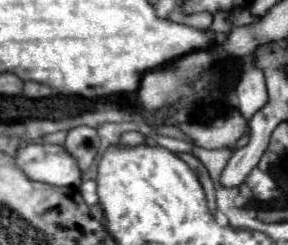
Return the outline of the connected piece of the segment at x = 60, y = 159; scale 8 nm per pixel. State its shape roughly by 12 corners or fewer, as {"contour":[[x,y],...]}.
{"contour":[[30,143],[16,163],[34,181],[82,183],[76,159],[60,145]]}

